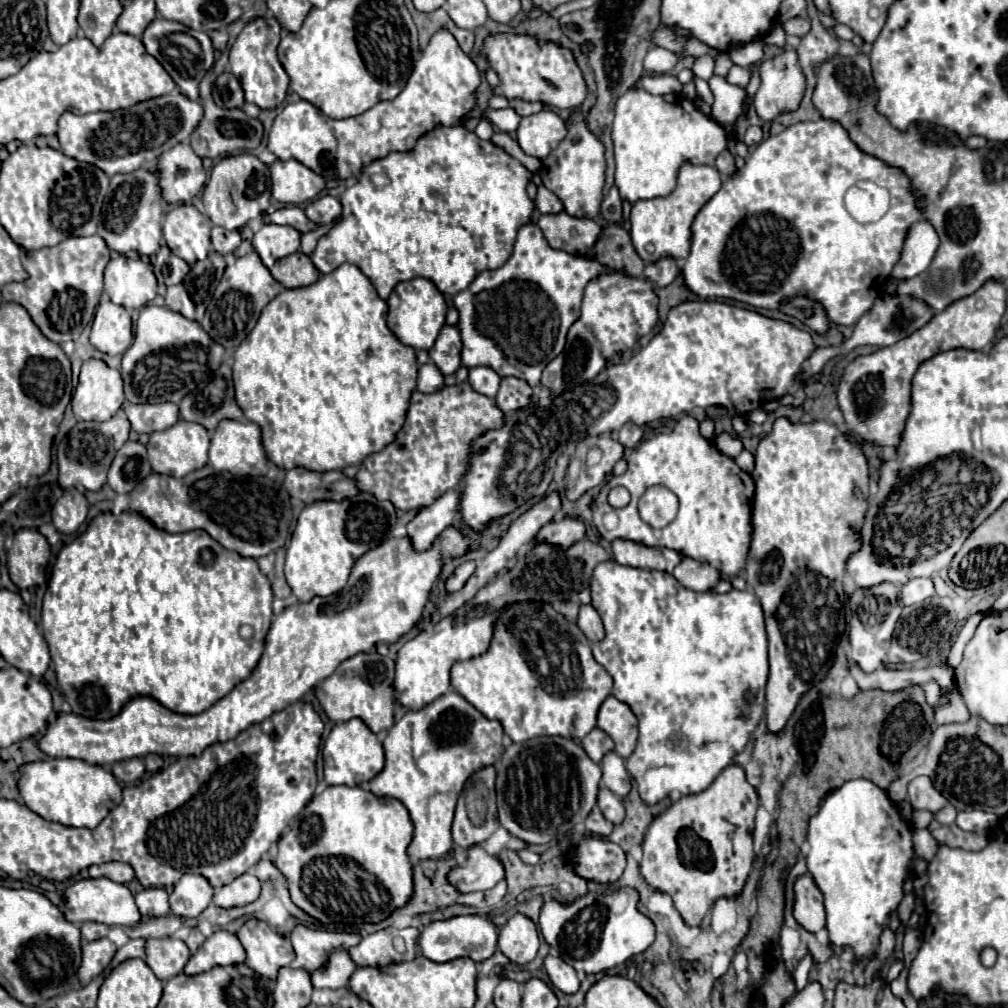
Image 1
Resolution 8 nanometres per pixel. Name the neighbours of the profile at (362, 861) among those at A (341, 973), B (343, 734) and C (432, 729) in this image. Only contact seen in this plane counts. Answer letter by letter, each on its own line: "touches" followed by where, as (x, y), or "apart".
A: apart
B: touches (346, 785)
C: touches (404, 806)

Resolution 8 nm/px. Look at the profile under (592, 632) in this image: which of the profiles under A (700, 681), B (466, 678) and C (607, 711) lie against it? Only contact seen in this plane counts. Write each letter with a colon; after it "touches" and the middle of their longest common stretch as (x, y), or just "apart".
A: touches (601, 621)
B: touches (583, 632)
C: apart

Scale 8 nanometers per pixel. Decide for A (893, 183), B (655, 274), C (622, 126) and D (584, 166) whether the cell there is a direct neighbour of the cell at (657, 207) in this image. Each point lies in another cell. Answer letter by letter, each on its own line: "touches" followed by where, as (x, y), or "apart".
A: touches (695, 218)
B: touches (665, 257)
C: touches (676, 181)
D: apart

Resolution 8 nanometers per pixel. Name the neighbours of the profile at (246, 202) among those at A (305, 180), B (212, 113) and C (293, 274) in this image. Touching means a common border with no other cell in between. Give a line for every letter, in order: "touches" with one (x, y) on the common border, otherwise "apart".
A: touches (270, 183)
B: touches (232, 154)
C: apart

